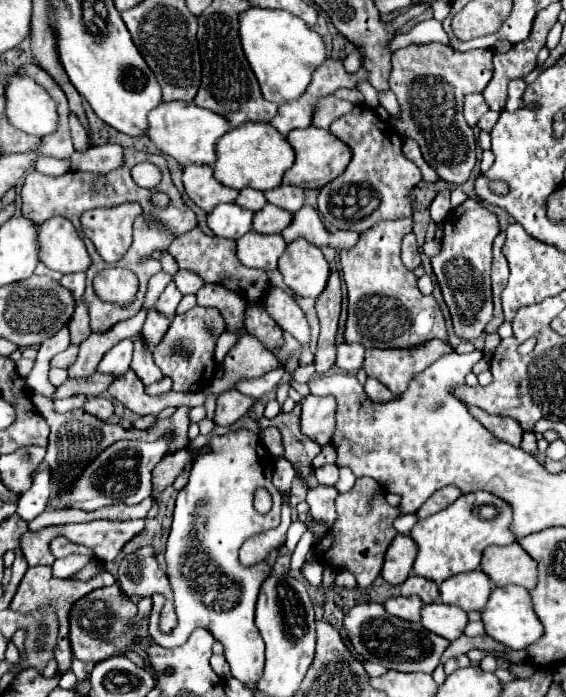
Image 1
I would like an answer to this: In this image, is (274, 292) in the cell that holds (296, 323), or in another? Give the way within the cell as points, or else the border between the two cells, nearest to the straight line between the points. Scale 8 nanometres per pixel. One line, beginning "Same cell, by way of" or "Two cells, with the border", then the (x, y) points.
Same cell, by way of (279, 311)

